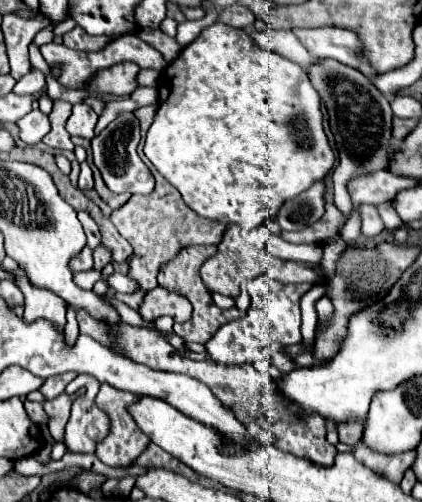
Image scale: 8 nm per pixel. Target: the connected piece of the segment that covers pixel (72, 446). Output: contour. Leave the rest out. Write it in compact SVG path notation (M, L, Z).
M79 375L77 381L77 385L83 385L87 391L73 403L63 443L69 453L95 453L97 443L109 433L111 421L105 411L95 405L99 381L91 379L91 375Z

